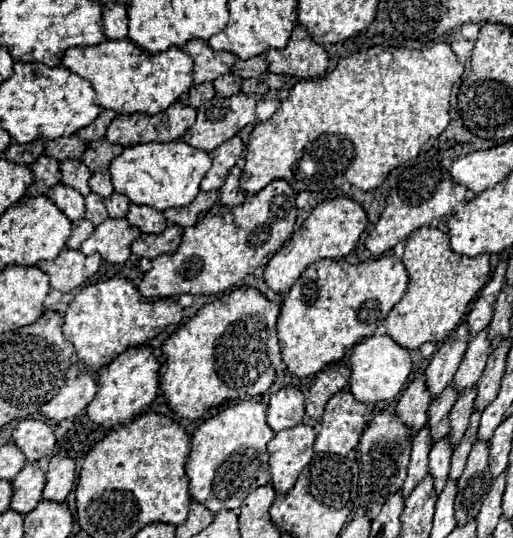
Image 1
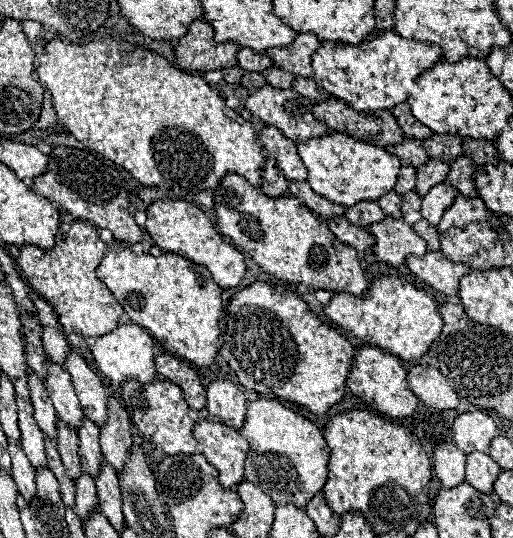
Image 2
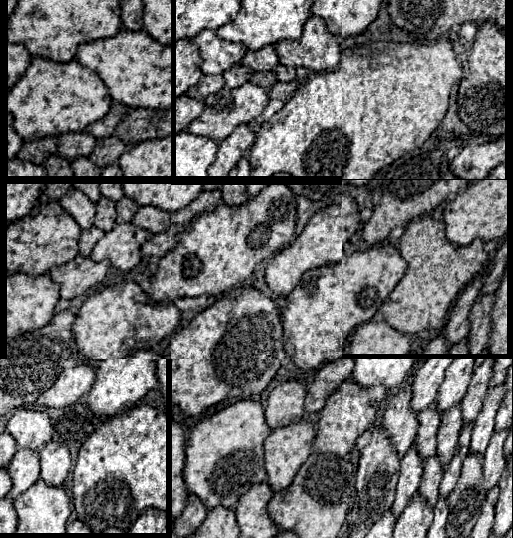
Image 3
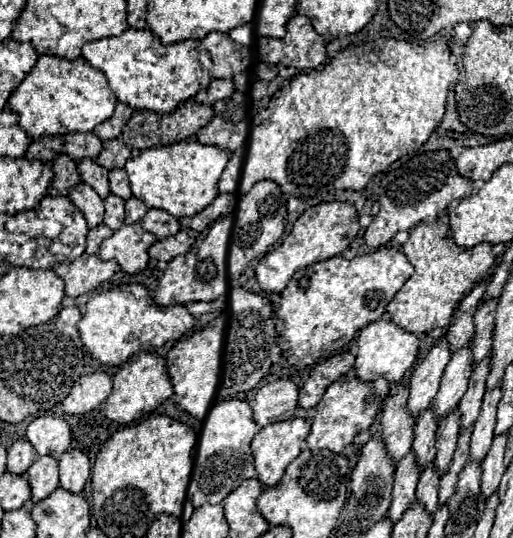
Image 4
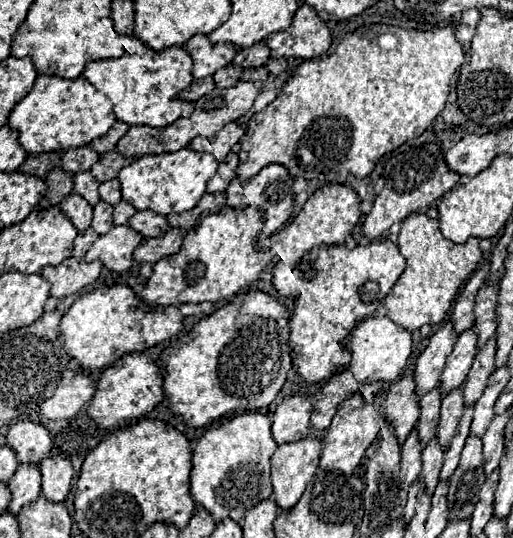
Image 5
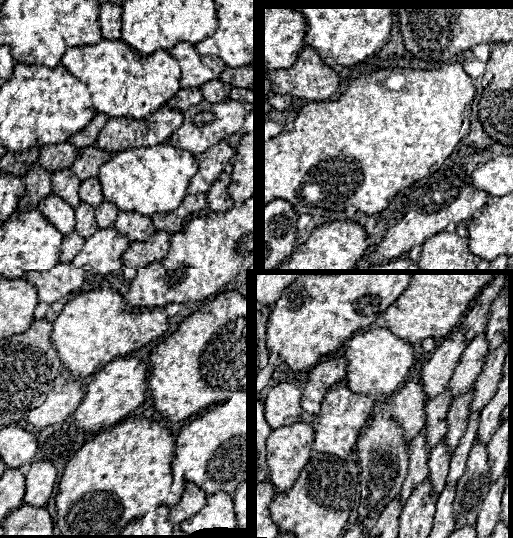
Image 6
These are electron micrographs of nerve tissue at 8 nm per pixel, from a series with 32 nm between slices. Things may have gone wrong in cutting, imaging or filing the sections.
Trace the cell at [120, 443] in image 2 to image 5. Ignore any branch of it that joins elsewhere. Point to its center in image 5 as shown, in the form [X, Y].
[402, 405]

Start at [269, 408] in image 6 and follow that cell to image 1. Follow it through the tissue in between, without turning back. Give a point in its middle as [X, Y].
[285, 411]

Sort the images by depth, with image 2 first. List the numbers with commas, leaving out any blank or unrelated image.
2, 4, 3, 5, 6, 1

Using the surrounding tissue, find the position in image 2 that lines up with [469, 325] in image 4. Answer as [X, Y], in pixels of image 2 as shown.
[43, 332]

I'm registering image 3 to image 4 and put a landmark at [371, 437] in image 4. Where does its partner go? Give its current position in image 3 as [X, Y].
[373, 439]

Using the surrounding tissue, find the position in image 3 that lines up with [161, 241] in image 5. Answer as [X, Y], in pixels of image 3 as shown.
[165, 238]

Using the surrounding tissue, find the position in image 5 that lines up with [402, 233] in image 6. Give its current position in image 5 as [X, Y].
[380, 213]

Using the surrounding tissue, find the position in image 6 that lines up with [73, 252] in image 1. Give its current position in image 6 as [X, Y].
[65, 267]

